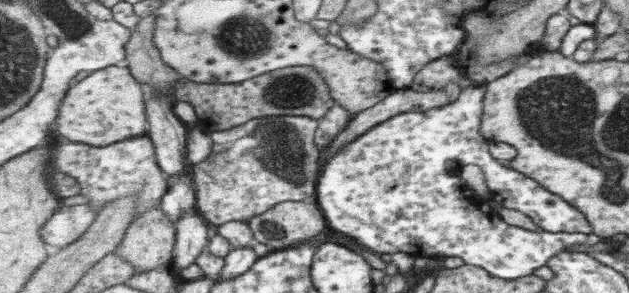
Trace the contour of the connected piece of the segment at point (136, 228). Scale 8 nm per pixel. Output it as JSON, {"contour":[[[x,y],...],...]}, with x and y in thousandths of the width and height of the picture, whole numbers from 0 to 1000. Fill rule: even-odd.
{"contour":[[[256,703],[218,737],[202,782],[196,826],[186,843],[188,870],[213,901],[216,928],[234,928],[262,911],[277,887],[281,833],[280,761]]]}

